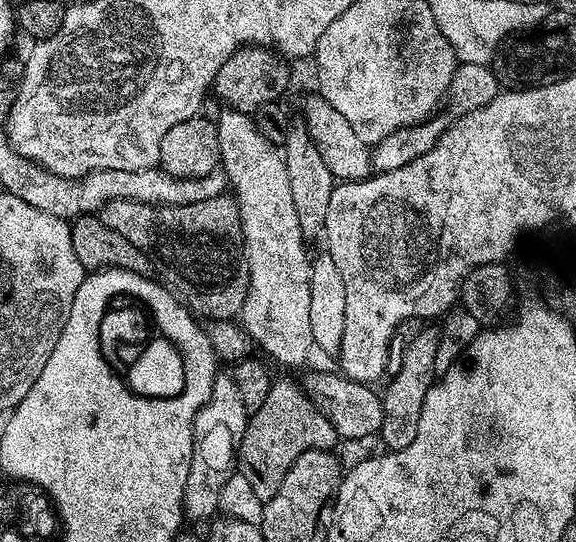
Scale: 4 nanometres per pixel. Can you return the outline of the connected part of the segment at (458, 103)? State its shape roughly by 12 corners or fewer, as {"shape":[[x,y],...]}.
{"shape":[[461,62],[443,108],[399,128],[372,151],[391,172],[439,144],[453,122],[498,92],[488,65]]}

